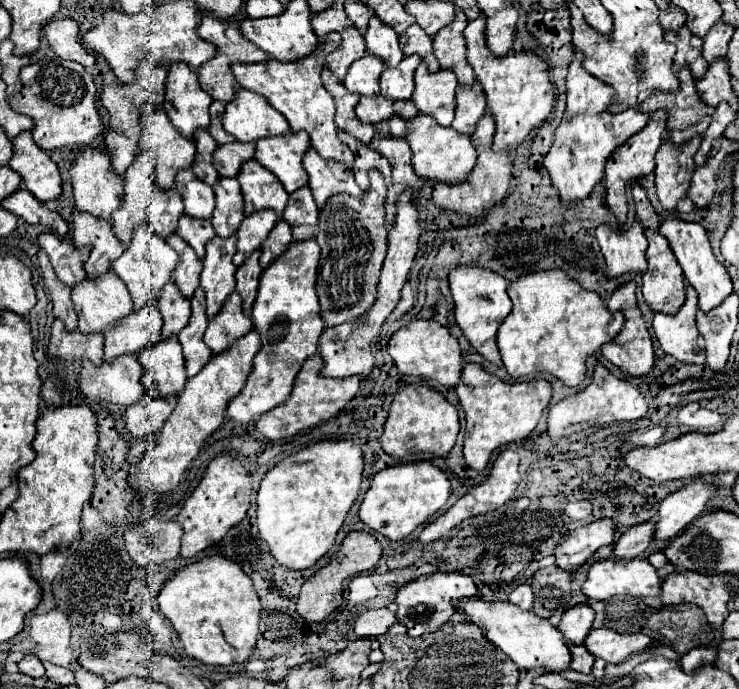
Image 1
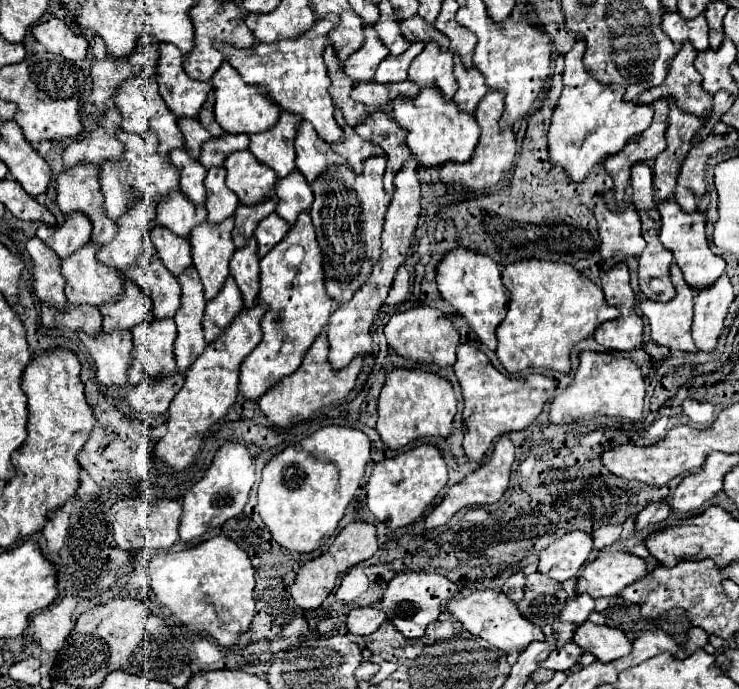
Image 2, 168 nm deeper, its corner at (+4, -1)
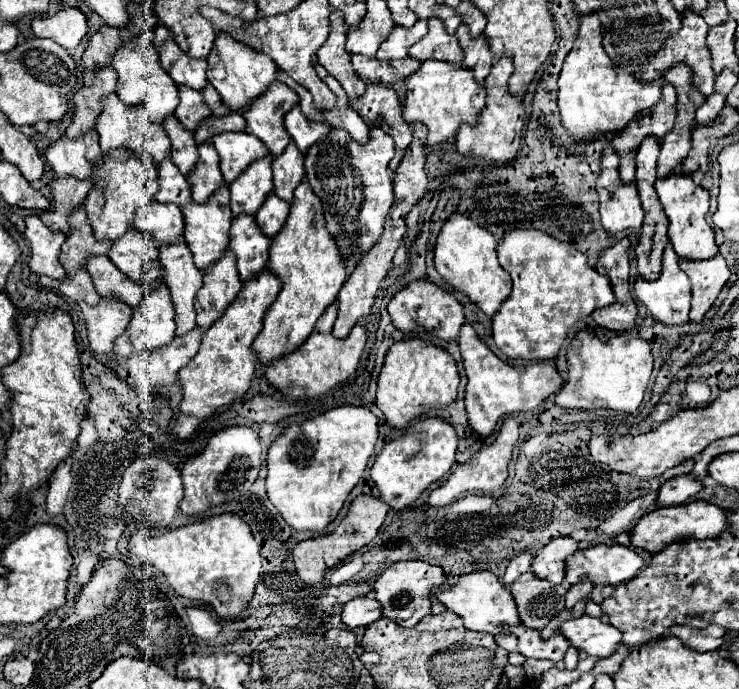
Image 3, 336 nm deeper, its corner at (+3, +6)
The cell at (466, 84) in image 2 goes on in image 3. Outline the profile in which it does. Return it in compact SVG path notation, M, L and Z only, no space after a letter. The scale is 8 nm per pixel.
M460 24L456 30L456 36L460 40L460 46L464 50L464 64L468 64L474 70L476 82L484 84L492 64L494 64L494 54L488 48L488 40L484 38L484 34L480 36L472 36L470 28Z

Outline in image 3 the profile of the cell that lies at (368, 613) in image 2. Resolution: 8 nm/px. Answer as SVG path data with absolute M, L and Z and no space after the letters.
M358 596L352 598L350 602L344 604L342 610L342 622L348 628L356 628L356 626L370 626L374 620L378 620L382 616L380 612L380 604L374 598L368 596Z

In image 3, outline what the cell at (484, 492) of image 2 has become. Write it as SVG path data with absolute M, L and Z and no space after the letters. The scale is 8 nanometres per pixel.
M506 418L500 426L500 432L496 436L496 440L488 446L484 446L482 450L478 450L470 462L466 464L460 464L450 476L448 480L434 488L430 492L430 498L428 498L428 504L430 506L446 506L458 498L462 498L466 492L482 492L482 494L488 494L488 492L496 492L498 488L502 488L506 476L508 476L508 462L510 462L510 456L512 456L512 450L514 450L514 444L518 442L518 424L514 418Z

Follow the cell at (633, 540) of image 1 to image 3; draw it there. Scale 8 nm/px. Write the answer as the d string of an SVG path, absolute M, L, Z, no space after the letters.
M674 476L668 482L662 484L658 490L658 506L676 506L684 504L690 498L694 498L704 488L704 482L692 478L692 476Z

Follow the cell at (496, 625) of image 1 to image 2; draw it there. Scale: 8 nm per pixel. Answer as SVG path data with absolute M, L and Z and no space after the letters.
M475 591L467 597L459 597L459 599L453 599L451 603L447 603L447 609L451 611L451 615L455 615L463 627L467 631L471 631L473 635L489 641L493 647L501 649L503 653L509 653L509 651L521 651L523 647L527 647L531 641L539 641L539 639L545 639L541 627L535 627L535 623L527 621L515 603L511 603L511 599L507 599L501 591Z

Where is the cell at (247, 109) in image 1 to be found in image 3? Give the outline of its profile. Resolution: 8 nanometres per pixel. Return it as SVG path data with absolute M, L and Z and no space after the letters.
M218 32L214 48L208 54L208 82L218 90L222 102L232 112L240 112L246 104L258 98L274 80L276 80L276 64L270 56L256 52L254 48L232 38L226 32Z

